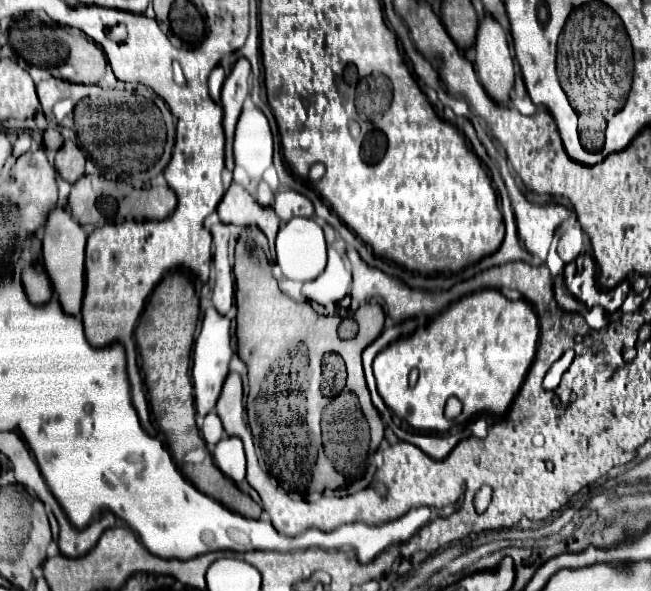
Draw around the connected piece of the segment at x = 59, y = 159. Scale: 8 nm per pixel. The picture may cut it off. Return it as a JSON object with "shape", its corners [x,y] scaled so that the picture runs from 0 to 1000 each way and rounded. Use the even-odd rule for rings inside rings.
{"shape":[[[100,239],[97,249],[88,255],[84,286],[106,310],[115,310],[131,293],[131,262],[115,239]]]}

